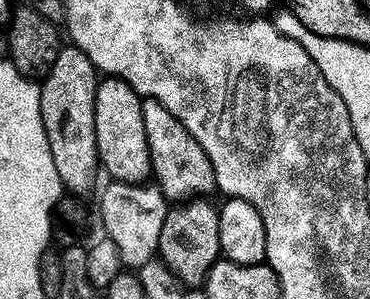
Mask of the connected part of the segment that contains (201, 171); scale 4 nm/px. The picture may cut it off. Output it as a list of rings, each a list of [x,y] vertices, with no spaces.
[[[142,99],[143,127],[147,130],[147,146],[151,154],[152,179],[165,195],[166,201],[184,202],[194,196],[210,195],[215,189],[215,174],[203,146],[191,138],[191,130],[157,100]]]

